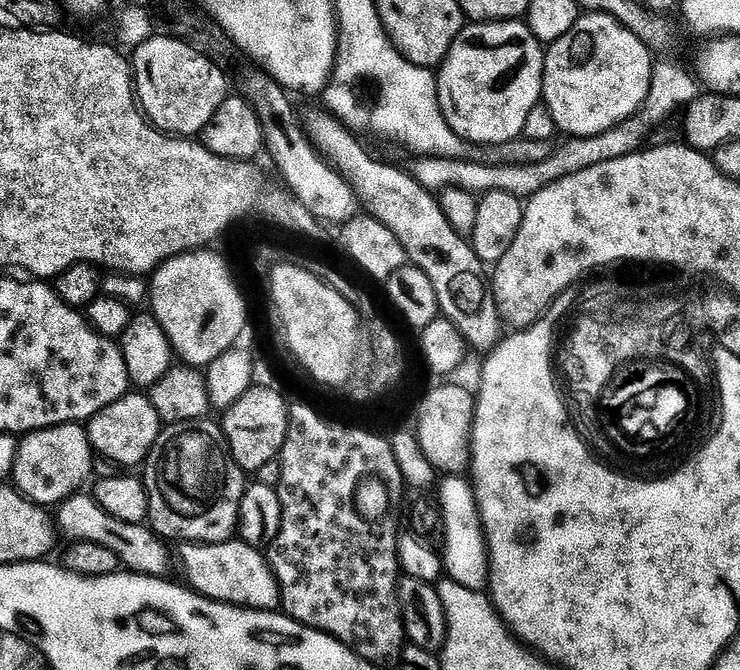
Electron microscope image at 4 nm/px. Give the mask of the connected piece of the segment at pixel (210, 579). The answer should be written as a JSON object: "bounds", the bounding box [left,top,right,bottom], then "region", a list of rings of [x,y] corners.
{"bounds":[180,538,281,610],"region":[[[239,538],[222,544],[181,543],[180,564],[184,567],[187,587],[207,600],[217,600],[220,604],[235,604],[237,608],[276,610],[281,607],[280,587],[272,567],[268,565],[265,553],[259,548],[251,548]]]}

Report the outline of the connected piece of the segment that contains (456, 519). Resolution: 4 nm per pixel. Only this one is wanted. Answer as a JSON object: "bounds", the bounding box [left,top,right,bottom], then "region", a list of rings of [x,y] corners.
{"bounds":[438,474,490,592],"region":[[[448,474],[439,481],[439,488],[438,507],[442,517],[442,533],[444,532],[442,559],[447,579],[475,592],[484,592],[488,588],[490,571],[488,542],[484,535],[484,524],[480,521],[480,507],[476,504],[473,485],[463,475]]]}

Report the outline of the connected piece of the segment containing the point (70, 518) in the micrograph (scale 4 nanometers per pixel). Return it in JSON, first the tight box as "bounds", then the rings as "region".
{"bounds":[54,494,168,576],"region":[[[77,494],[65,500],[54,512],[54,524],[59,535],[65,536],[65,541],[79,542],[85,540],[110,550],[120,560],[121,565],[127,571],[142,576],[165,575],[164,567],[168,564],[168,552],[165,541],[152,531],[151,527],[144,524],[131,524],[130,522],[118,522],[118,518],[110,518],[102,506],[98,506],[95,495]]]}

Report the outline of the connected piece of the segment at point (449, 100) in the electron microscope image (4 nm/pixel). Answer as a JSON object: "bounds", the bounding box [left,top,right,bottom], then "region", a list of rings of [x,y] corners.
{"bounds":[435,19,545,146],"region":[[[523,19],[490,20],[465,23],[462,34],[454,38],[454,46],[446,54],[435,73],[438,102],[446,122],[469,145],[497,144],[503,146],[523,137],[526,117],[544,95],[545,45],[528,29]]]}

